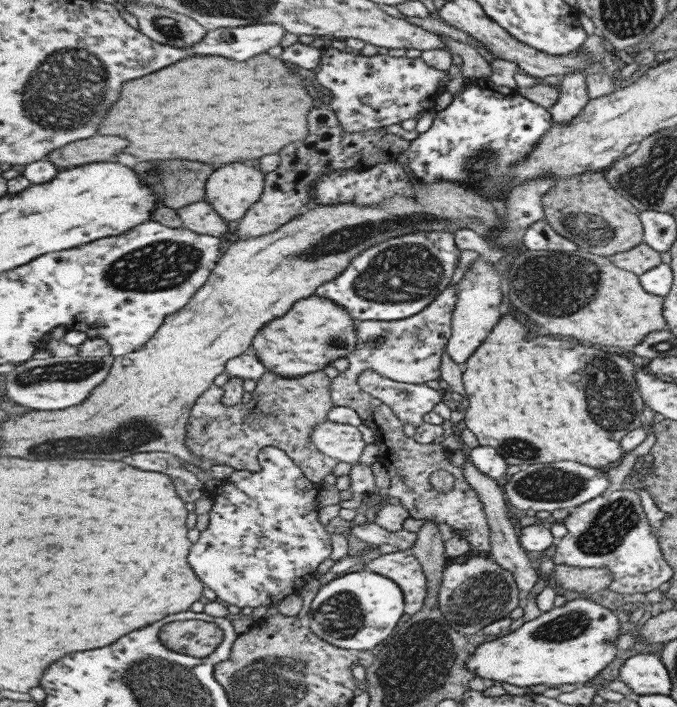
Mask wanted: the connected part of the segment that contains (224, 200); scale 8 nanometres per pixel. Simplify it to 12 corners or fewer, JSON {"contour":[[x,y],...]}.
{"contour":[[241,162],[219,168],[206,202],[227,222],[242,221],[267,175]]}

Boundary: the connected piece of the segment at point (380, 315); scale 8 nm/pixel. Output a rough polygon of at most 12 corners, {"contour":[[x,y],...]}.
{"contour":[[454,232],[373,245],[315,295],[355,321],[425,310],[461,260]]}

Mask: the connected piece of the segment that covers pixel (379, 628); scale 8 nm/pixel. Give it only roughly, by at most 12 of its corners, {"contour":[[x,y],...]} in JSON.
{"contour":[[355,571],[319,588],[306,623],[376,652],[405,614],[398,582]]}

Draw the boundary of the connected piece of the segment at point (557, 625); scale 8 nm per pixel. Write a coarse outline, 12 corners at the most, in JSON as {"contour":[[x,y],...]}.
{"contour":[[586,595],[477,646],[467,667],[517,687],[584,684],[617,656]]}

